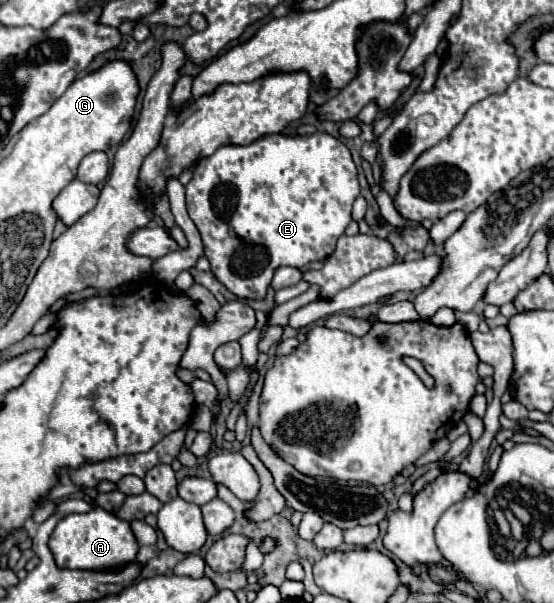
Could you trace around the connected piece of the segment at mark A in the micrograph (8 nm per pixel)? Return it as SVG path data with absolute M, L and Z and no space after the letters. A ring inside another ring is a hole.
M94 507L88 513L70 513L60 519L48 539L48 547L58 567L88 571L120 571L136 561L140 549L130 523L102 507Z

